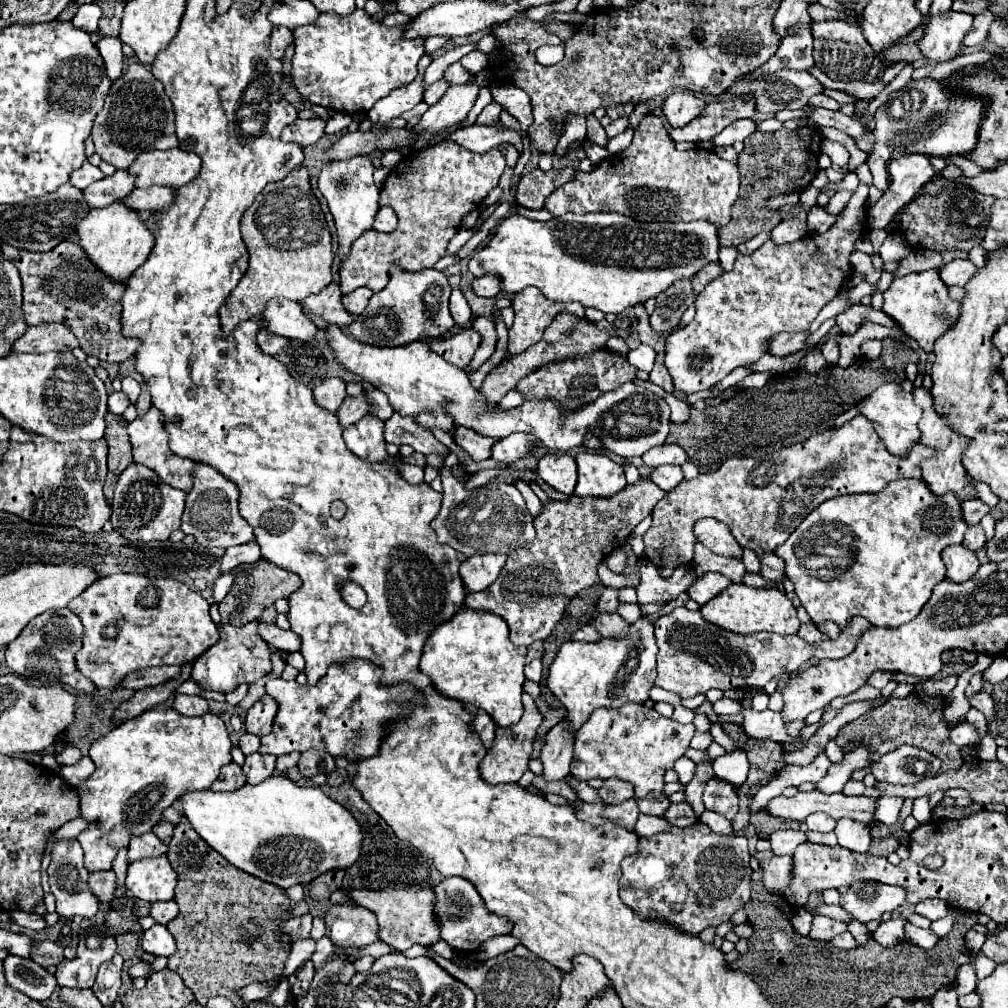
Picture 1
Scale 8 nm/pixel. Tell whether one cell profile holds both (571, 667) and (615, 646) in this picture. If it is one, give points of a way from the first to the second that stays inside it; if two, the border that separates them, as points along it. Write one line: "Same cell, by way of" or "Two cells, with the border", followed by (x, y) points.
Same cell, by way of (596, 666)

